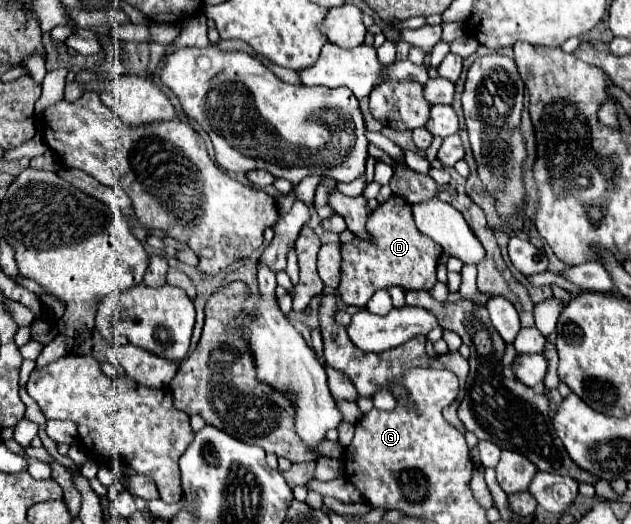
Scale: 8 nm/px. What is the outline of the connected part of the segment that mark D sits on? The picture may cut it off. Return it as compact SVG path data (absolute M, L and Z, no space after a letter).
M391 196L387 202L379 204L375 212L367 218L367 230L371 240L353 238L347 244L341 244L341 284L339 296L347 306L365 308L369 298L381 290L399 286L403 290L425 290L429 292L435 282L437 260L443 254L431 238L421 234L413 222L411 204L399 196Z

